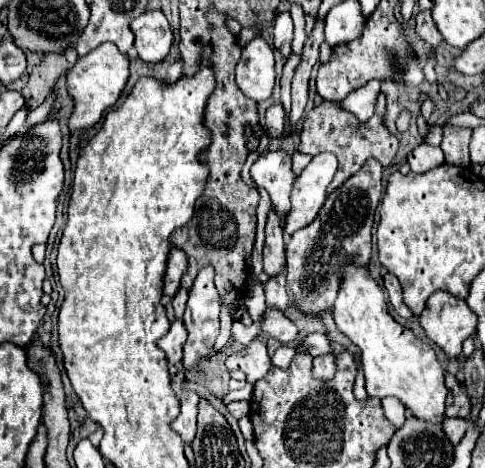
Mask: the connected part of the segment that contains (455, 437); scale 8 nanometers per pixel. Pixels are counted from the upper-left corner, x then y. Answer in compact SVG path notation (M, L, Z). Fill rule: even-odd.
M445 418L445 422L443 422L445 436L449 436L449 442L453 442L453 446L457 446L461 442L467 428L469 428L469 424L459 418Z

